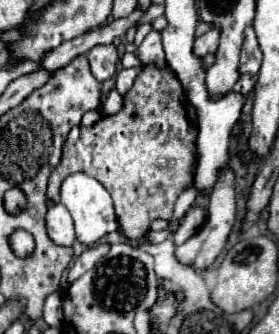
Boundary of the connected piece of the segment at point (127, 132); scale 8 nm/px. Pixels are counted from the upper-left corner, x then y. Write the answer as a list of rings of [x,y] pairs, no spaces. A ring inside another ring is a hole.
[[[144,66],[134,86],[124,96],[124,106],[114,116],[102,116],[92,126],[74,126],[66,138],[64,154],[60,164],[48,178],[48,200],[60,202],[60,184],[74,172],[90,172],[112,196],[116,218],[120,224],[120,232],[130,240],[140,240],[148,234],[148,226],[156,218],[170,220],[174,202],[178,194],[192,182],[192,166],[194,160],[194,128],[190,128],[186,120],[186,94],[182,90],[180,80],[170,68],[156,70],[154,66]]]

